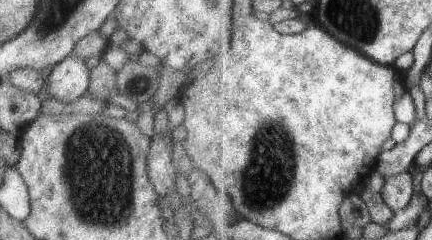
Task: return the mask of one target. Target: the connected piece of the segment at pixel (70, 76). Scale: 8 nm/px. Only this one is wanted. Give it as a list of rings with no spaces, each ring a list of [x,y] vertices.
[[[68,54],[53,65],[44,89],[50,98],[61,102],[74,101],[87,93],[89,67],[85,60]]]

